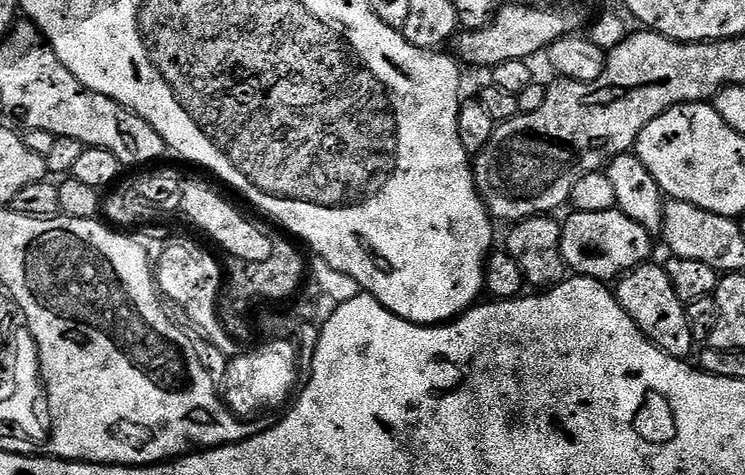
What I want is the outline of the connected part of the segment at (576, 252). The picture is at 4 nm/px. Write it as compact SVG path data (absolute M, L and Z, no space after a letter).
M619 208L602 210L598 214L573 211L571 215L562 224L562 254L565 265L575 275L612 282L625 272L633 272L638 265L649 263L653 233L638 226L634 218L626 218Z

